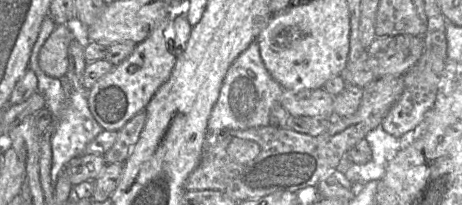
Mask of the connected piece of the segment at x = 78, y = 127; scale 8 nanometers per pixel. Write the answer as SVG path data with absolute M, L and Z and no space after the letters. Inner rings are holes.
M50 16L44 18L28 64L28 68L32 69L37 76L37 91L43 96L45 108L51 112L54 120L54 132L51 137L52 166L50 172L53 187L57 183L64 165L74 157L85 155L87 144L104 130L95 120L89 109L88 90L82 88L74 90L70 95L66 95L60 79L48 76L39 67L39 51L56 26Z

